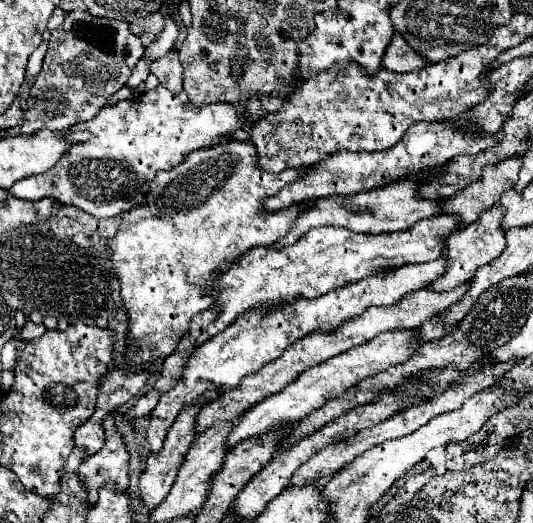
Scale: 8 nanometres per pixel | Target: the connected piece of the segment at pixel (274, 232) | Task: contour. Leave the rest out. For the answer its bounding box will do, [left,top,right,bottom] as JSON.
[109,141,313,363]

